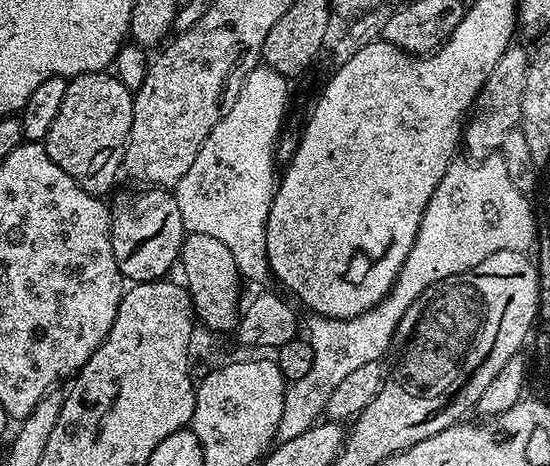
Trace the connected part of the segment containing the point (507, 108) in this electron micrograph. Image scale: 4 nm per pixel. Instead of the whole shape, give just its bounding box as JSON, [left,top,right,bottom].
[463,44,531,162]

